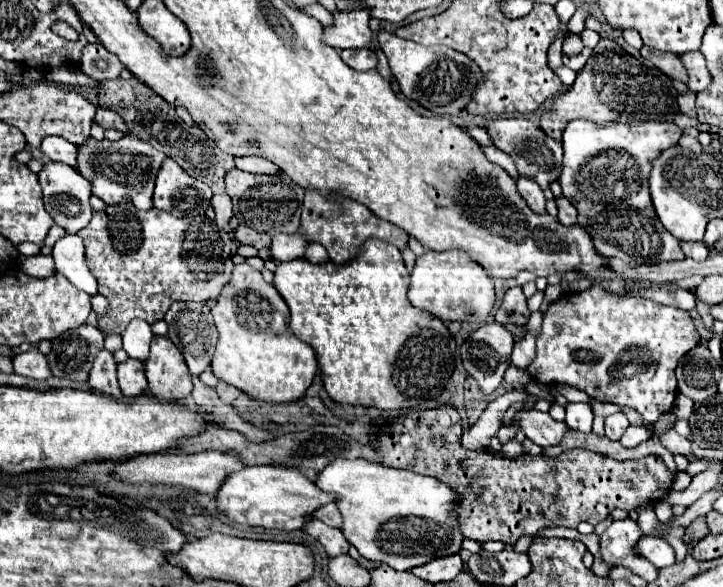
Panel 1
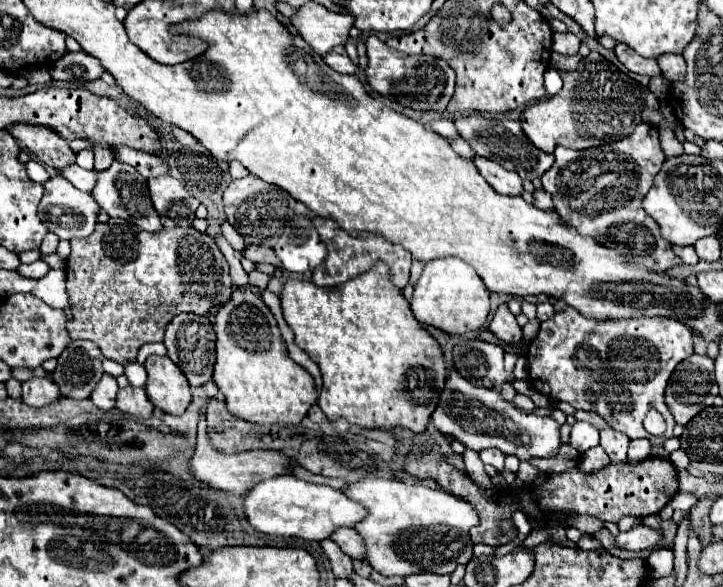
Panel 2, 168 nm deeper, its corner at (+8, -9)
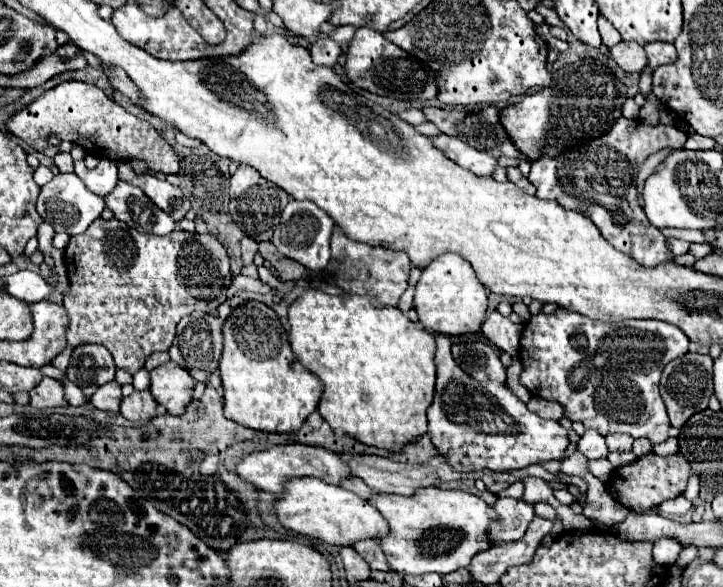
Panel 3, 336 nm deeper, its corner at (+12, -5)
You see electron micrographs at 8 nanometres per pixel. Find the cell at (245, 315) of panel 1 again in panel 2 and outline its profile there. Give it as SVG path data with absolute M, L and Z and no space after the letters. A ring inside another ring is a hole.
M234 288L232 298L214 316L216 364L212 380L224 394L236 418L254 424L298 424L318 394L312 376L298 366L286 350L274 314L250 288Z

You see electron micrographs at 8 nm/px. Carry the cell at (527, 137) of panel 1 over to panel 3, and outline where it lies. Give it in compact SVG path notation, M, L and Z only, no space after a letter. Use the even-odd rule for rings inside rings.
M488 106L488 108L482 108L482 110L476 110L476 112L466 112L466 110L444 110L444 108L422 108L424 116L428 122L432 122L440 132L448 134L448 136L456 136L460 138L462 142L466 142L468 146L476 148L476 150L482 150L486 154L492 154L494 158L498 156L518 156L518 158L524 158L516 148L514 144L510 142L506 130L502 128L500 124L500 118L498 118L498 108L494 106Z

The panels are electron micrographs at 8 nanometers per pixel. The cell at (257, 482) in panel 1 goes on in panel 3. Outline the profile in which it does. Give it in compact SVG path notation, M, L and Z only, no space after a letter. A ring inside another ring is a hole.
M294 478L288 482L282 498L274 504L274 510L286 528L334 546L354 546L366 538L388 536L388 522L368 500L362 500L340 486L326 484L320 478Z

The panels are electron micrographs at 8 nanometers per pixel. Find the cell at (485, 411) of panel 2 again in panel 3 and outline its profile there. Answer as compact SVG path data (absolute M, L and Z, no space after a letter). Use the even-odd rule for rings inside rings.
M436 334L436 368L436 396L428 408L428 432L438 454L448 456L448 464L456 472L520 470L564 456L570 444L568 430L554 420L532 414L504 384L470 378L454 362L446 334Z

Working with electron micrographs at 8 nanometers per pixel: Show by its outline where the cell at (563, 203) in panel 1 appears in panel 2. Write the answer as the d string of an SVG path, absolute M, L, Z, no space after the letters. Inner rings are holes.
M536 190L534 192L534 206L540 208L540 210L554 210L554 204L552 204L552 196L544 190Z

